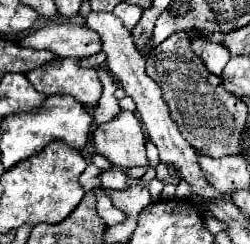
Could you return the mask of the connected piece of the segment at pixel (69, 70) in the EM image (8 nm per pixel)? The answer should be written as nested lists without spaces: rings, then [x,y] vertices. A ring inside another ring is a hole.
[[[61,58],[61,64],[57,64],[59,68],[37,68],[37,72],[29,72],[29,82],[33,84],[33,88],[45,96],[55,96],[55,94],[69,94],[73,96],[77,102],[81,102],[83,106],[95,106],[99,96],[101,96],[101,82],[97,78],[97,70],[93,68],[83,68],[79,66],[77,60],[73,58]]]

